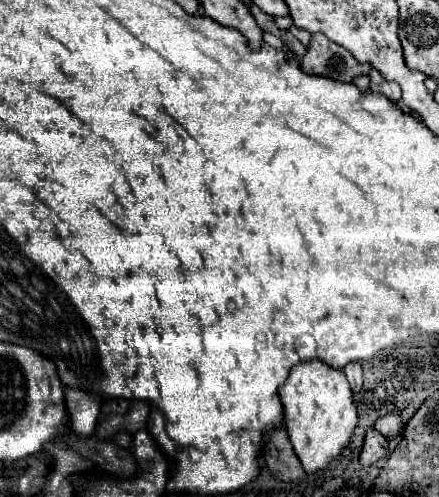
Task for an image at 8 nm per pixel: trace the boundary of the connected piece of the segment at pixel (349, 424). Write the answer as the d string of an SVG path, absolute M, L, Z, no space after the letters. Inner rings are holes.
M319 360L301 362L291 370L287 382L279 388L279 394L285 410L285 430L289 432L289 440L305 472L315 474L329 468L333 460L341 458L343 448L349 444L359 422L345 374L323 362L319 364Z

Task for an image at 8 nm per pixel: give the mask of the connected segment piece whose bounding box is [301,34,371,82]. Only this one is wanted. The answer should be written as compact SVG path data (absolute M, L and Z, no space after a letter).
M313 34L307 54L301 58L301 70L339 82L353 82L353 78L369 74L371 66L357 62L345 48L337 46L327 36Z

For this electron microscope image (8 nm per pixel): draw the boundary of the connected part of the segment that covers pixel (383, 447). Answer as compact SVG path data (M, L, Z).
M369 430L367 436L365 436L363 450L361 450L361 464L363 466L373 466L375 462L379 462L381 458L385 458L387 454L389 454L387 440L379 432Z

